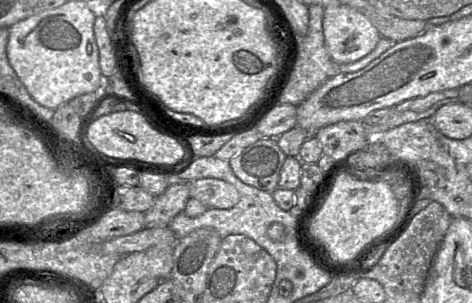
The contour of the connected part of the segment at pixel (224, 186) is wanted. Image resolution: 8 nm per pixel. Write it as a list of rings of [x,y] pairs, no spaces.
[[[202,178],[189,183],[189,196],[208,208],[230,209],[240,200],[237,189],[230,183],[216,178]]]

